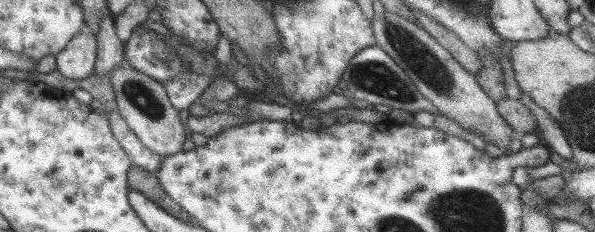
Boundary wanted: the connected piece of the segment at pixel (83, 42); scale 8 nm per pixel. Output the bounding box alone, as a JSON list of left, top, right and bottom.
[54,23,96,81]

